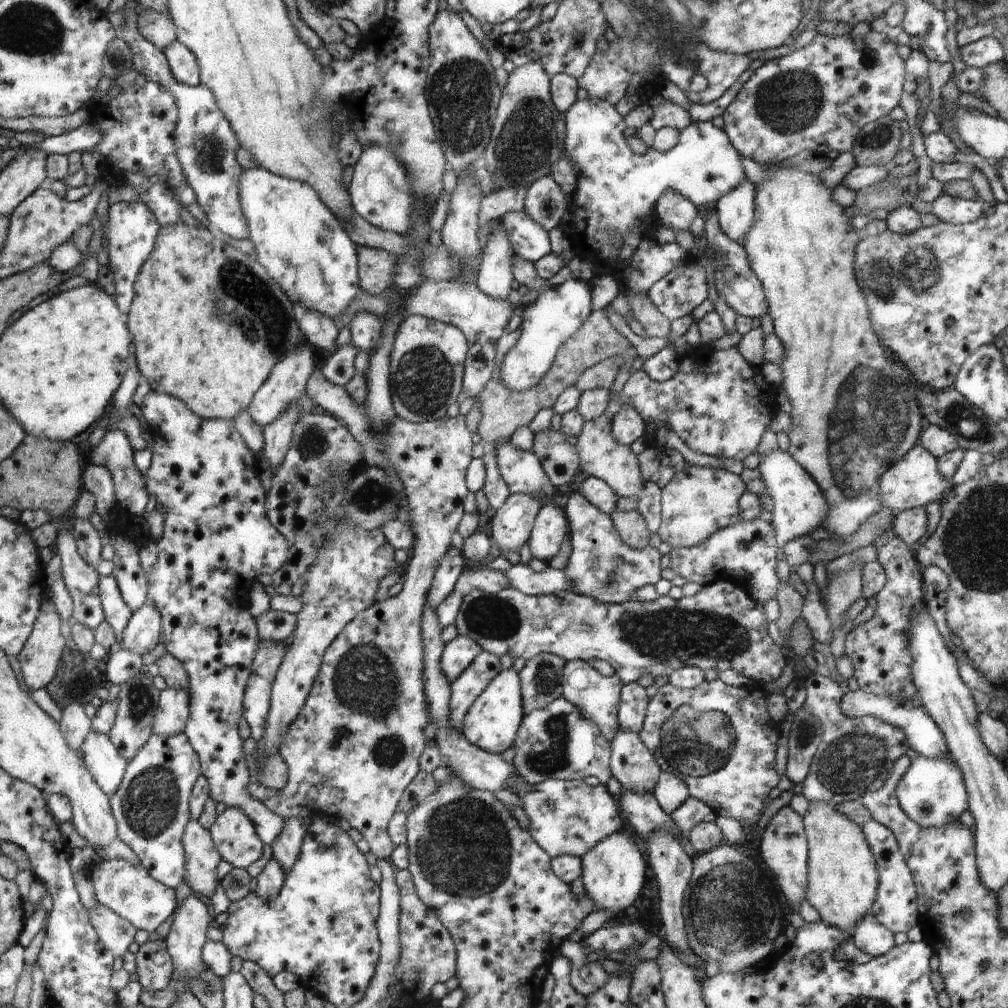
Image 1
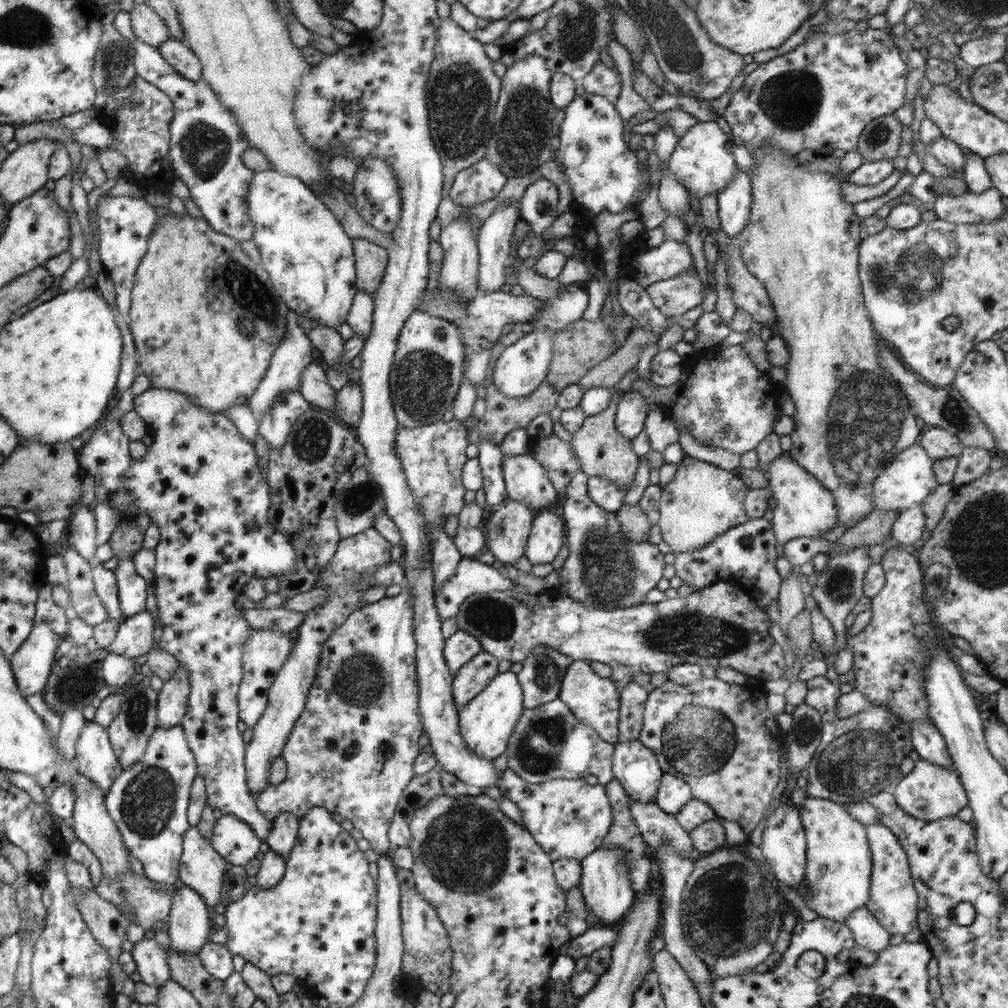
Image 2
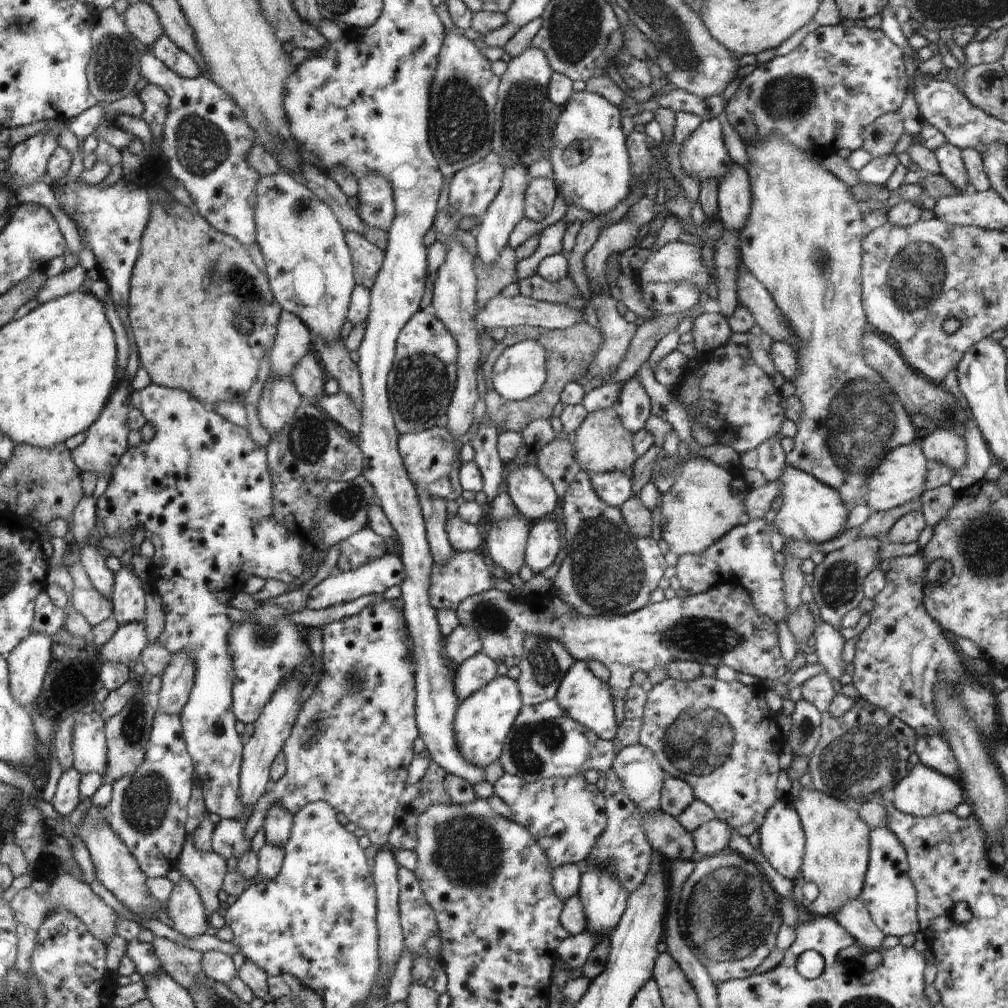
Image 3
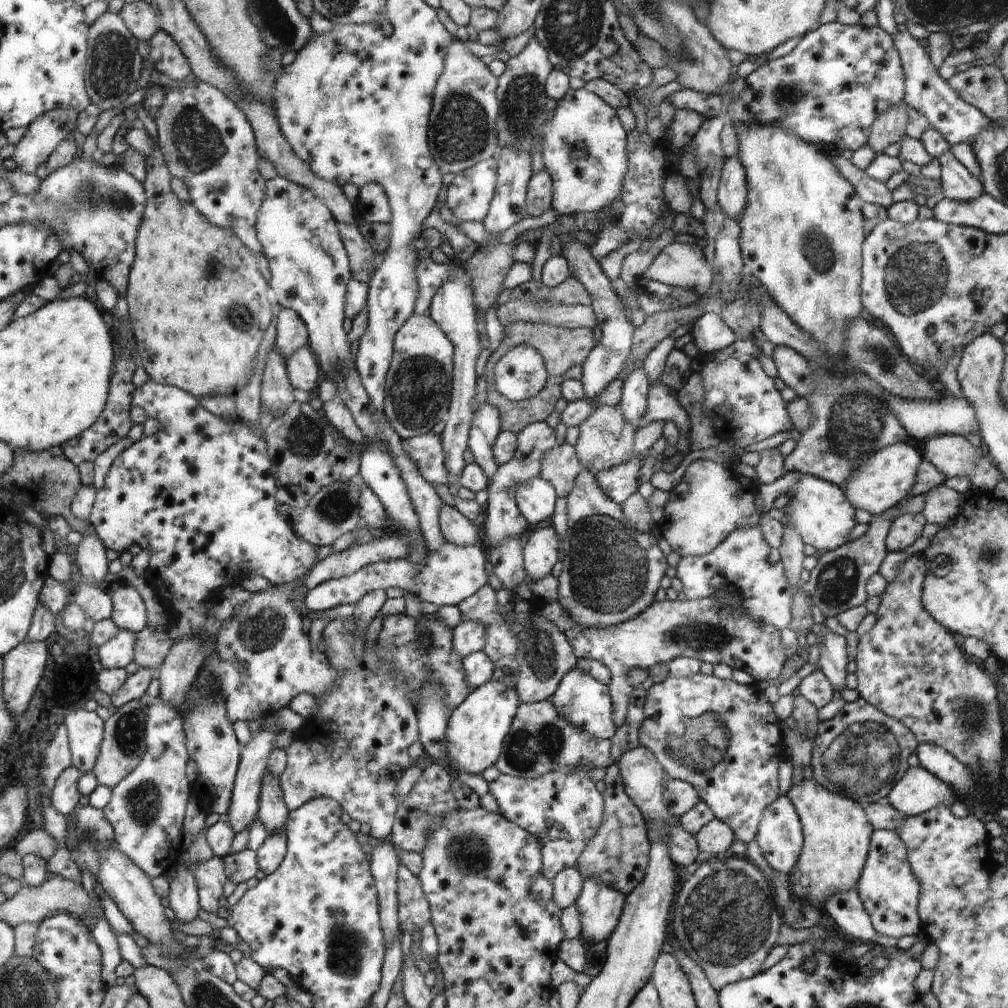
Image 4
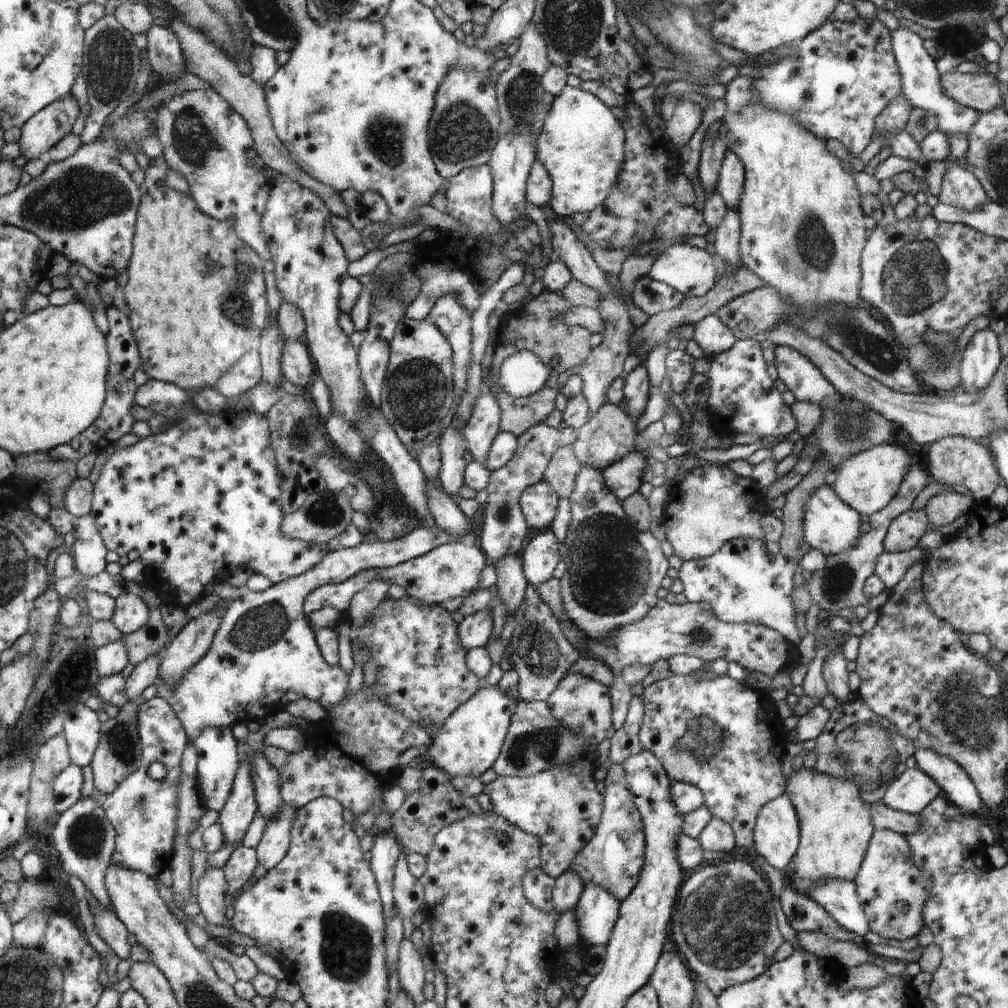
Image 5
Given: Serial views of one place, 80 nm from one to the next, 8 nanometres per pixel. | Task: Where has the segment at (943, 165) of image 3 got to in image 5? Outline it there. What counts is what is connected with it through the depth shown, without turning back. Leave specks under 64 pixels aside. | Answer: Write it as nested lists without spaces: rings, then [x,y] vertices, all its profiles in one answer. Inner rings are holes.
[[[952,158],[944,163],[947,169],[938,195],[940,203],[974,212],[990,202],[980,181],[970,171],[960,164],[957,165]]]

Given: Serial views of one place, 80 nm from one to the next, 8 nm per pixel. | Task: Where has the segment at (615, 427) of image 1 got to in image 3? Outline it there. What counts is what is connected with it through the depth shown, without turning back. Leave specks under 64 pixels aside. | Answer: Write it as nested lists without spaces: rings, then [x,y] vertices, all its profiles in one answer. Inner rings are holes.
[[[637,376],[625,382],[619,399],[612,406],[621,423],[632,434],[646,426],[651,416],[651,402]]]

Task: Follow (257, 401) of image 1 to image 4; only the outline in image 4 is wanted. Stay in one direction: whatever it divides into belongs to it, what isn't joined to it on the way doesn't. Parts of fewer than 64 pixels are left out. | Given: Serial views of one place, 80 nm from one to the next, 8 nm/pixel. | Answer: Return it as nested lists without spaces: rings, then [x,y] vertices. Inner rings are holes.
[[[283,308],[276,316],[277,335],[274,347],[287,356],[297,348],[308,345],[308,331],[305,322],[295,310]]]

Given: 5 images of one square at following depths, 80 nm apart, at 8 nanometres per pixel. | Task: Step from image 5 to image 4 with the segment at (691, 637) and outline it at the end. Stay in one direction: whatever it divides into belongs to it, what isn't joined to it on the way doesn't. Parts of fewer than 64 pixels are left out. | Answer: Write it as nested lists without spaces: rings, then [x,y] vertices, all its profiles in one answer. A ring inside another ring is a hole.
[[[732,586],[718,590],[711,597],[679,601],[656,601],[639,615],[605,629],[587,629],[578,624],[559,603],[546,603],[533,597],[528,617],[544,615],[563,632],[575,648],[576,656],[604,663],[611,672],[608,688],[614,702],[614,721],[622,727],[627,715],[627,706],[633,687],[629,682],[631,668],[648,670],[660,662],[670,663],[678,657],[700,659],[710,664],[728,664],[730,668],[741,668],[753,676],[756,684],[775,682],[782,674],[786,652],[780,644],[780,632],[774,625],[767,625],[750,617],[743,610],[739,591]]]

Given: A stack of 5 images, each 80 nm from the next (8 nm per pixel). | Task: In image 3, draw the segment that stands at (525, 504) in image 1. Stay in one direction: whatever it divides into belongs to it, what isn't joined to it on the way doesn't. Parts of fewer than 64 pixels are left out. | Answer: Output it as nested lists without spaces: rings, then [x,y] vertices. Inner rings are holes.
[[[519,514],[517,519],[492,523],[487,530],[485,553],[496,565],[496,572],[507,580],[518,574],[525,564],[524,553],[528,536],[528,520]]]

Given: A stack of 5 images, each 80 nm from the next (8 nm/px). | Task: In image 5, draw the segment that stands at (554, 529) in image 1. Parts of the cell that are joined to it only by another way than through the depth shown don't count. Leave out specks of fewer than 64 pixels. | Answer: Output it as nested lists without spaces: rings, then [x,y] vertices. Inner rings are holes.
[[[552,531],[540,532],[522,550],[520,559],[527,583],[534,588],[540,587],[552,578],[556,564],[561,561],[556,536]]]

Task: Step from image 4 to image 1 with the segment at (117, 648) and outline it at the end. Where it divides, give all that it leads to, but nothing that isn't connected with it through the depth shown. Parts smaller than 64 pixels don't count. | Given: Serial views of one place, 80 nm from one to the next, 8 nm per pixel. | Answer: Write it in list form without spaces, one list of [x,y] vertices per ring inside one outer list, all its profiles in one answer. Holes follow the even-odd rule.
[[[149,601],[143,608],[136,612],[131,624],[126,628],[122,638],[122,649],[127,649],[138,654],[146,654],[159,644],[162,634],[162,618],[158,608]]]

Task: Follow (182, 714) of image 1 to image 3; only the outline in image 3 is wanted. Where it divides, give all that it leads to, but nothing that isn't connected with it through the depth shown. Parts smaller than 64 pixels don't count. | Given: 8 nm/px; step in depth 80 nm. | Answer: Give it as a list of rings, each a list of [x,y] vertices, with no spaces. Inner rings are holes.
[[[178,651],[171,653],[171,662],[168,663],[166,671],[160,675],[162,685],[159,690],[159,707],[158,710],[165,713],[179,715],[184,705],[189,699],[195,679],[195,662],[194,659],[186,651]]]

